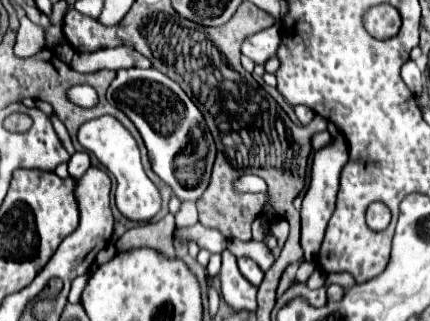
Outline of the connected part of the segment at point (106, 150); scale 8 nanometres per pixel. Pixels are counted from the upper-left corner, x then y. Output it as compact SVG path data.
M102 116L102 118L94 118L86 124L82 124L80 132L78 132L78 140L80 144L94 152L96 158L114 174L116 178L116 206L118 210L126 216L132 218L136 222L150 222L158 212L160 212L160 190L152 184L152 180L146 176L142 162L140 162L140 150L136 146L134 136L122 126L120 120L116 120L114 116Z

